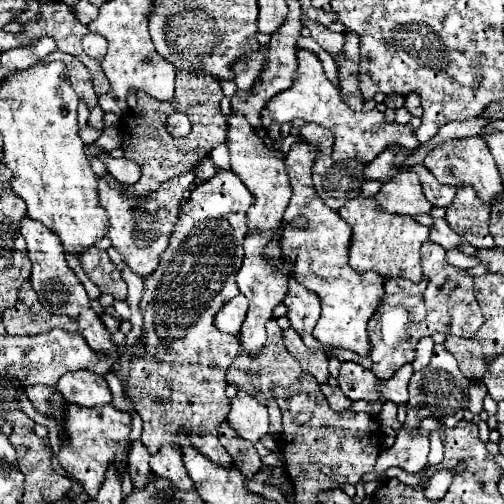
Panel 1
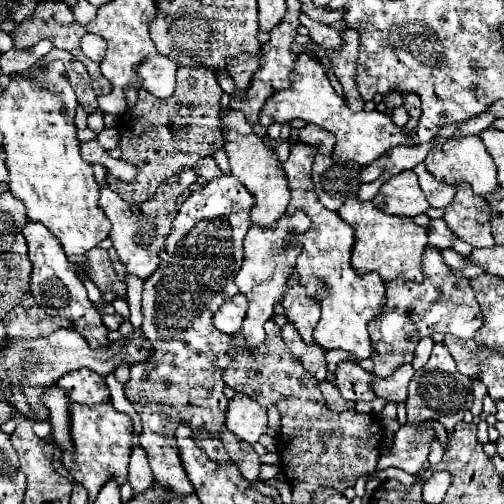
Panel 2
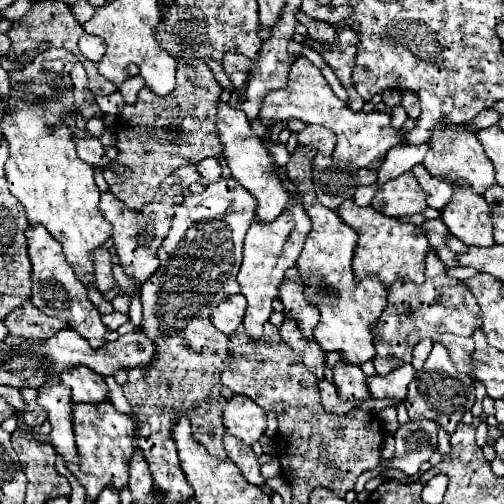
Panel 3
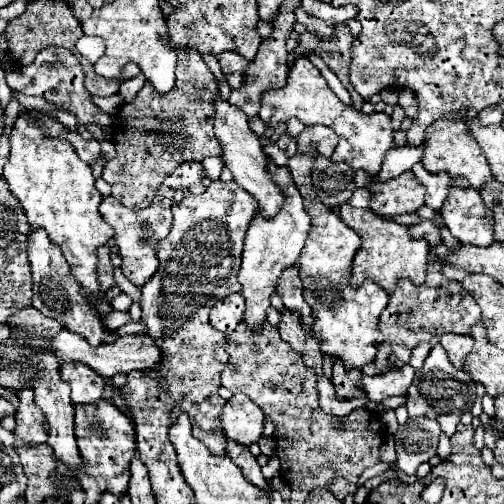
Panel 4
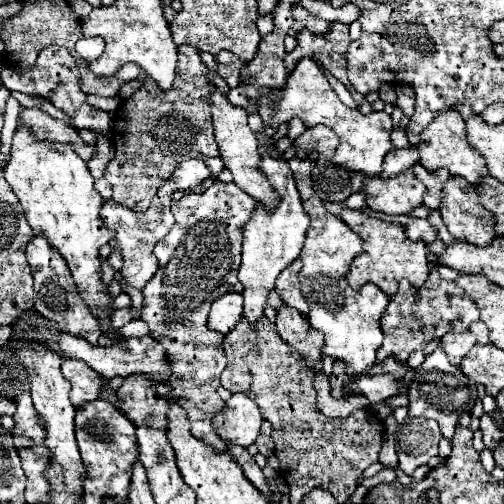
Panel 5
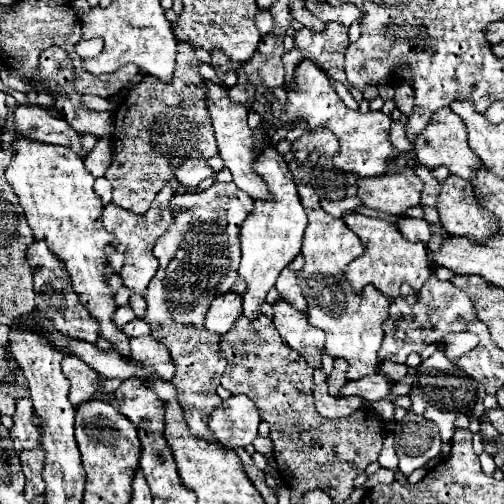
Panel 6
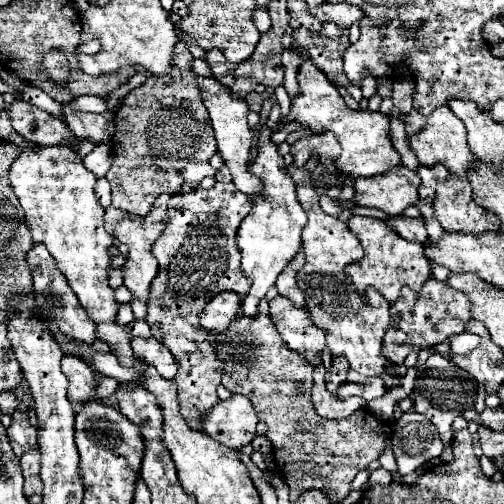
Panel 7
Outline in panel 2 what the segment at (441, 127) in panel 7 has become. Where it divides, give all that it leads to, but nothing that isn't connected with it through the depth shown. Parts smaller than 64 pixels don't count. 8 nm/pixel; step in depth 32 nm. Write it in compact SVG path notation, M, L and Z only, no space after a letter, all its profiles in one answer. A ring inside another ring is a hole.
M454 136L450 140L442 140L438 142L426 156L424 166L428 168L430 174L434 174L436 180L450 184L450 186L458 186L462 182L470 184L474 188L474 192L482 198L486 198L488 194L496 192L500 188L498 182L498 172L494 166L492 156L488 154L484 142L480 140L480 136Z

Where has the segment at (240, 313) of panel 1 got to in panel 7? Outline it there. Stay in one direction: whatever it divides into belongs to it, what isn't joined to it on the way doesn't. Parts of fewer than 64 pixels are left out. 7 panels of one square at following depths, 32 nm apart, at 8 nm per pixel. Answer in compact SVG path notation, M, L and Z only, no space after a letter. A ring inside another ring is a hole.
M222 292L208 302L204 316L200 316L202 328L210 332L224 332L228 330L230 322L240 314L242 298L236 292Z

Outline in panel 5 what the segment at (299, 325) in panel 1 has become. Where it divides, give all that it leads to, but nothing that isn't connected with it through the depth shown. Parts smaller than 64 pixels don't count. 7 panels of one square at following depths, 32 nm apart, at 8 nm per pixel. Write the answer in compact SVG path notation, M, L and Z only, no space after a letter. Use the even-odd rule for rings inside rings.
M296 260L292 266L288 266L276 280L276 292L280 294L280 298L284 300L286 306L296 308L298 312L304 314L304 318L308 318L308 304L300 292L300 280L298 280L300 268L302 268L300 260Z

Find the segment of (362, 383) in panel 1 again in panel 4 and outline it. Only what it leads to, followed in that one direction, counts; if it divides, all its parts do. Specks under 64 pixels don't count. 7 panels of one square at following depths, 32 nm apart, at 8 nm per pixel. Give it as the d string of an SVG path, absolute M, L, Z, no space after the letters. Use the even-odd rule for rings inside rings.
M341 360L334 362L332 374L332 384L336 388L336 396L342 400L352 400L352 398L364 398L366 392L362 390L362 374L358 370L346 370L346 366Z

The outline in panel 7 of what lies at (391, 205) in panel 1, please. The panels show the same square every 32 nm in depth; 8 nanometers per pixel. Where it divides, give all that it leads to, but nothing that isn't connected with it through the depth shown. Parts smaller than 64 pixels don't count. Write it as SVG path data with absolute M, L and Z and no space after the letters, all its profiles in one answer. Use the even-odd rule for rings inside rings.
M396 166L378 178L356 178L356 204L378 208L388 216L400 216L408 206L418 202L420 178L406 166Z

